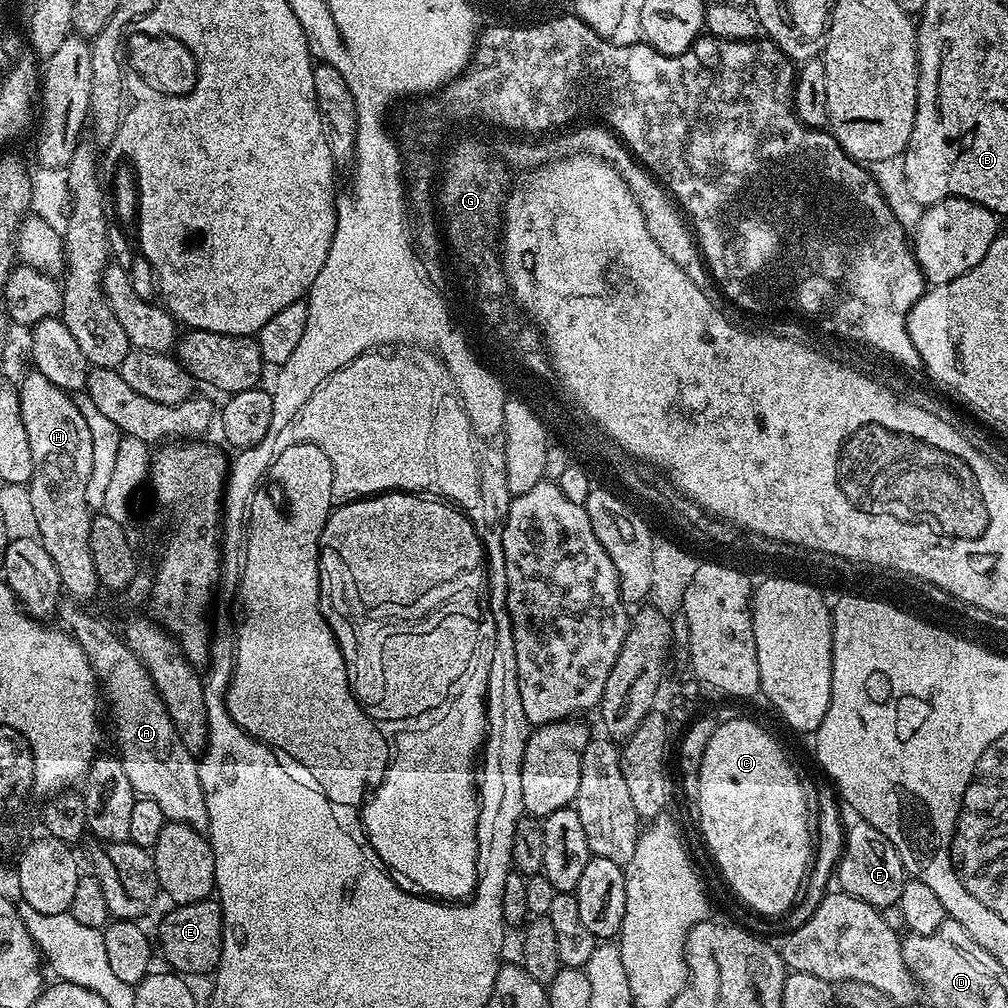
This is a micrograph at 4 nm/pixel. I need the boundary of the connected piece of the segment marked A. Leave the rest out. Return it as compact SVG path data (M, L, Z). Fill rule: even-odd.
M66 598L61 601L57 608L57 619L59 623L71 632L91 668L95 670L97 681L102 687L106 700L112 703L112 712L116 718L116 740L118 742L118 755L123 764L126 778L137 792L139 797L152 800L161 807L165 819L170 822L182 821L191 828L205 831L208 826L208 815L206 814L205 795L202 794L201 779L198 778L198 760L195 753L190 752L178 737L178 732L166 711L165 703L157 694L157 688L145 670L143 662L137 658L128 645L123 641L121 635L116 633L102 620L88 614L77 601Z

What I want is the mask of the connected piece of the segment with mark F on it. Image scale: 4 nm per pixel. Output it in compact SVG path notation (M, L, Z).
M863 822L855 823L847 825L844 851L835 869L835 879L838 882L840 879L839 891L881 910L888 910L891 904L892 907L899 905L906 873L898 850L894 850L890 838L874 826Z

